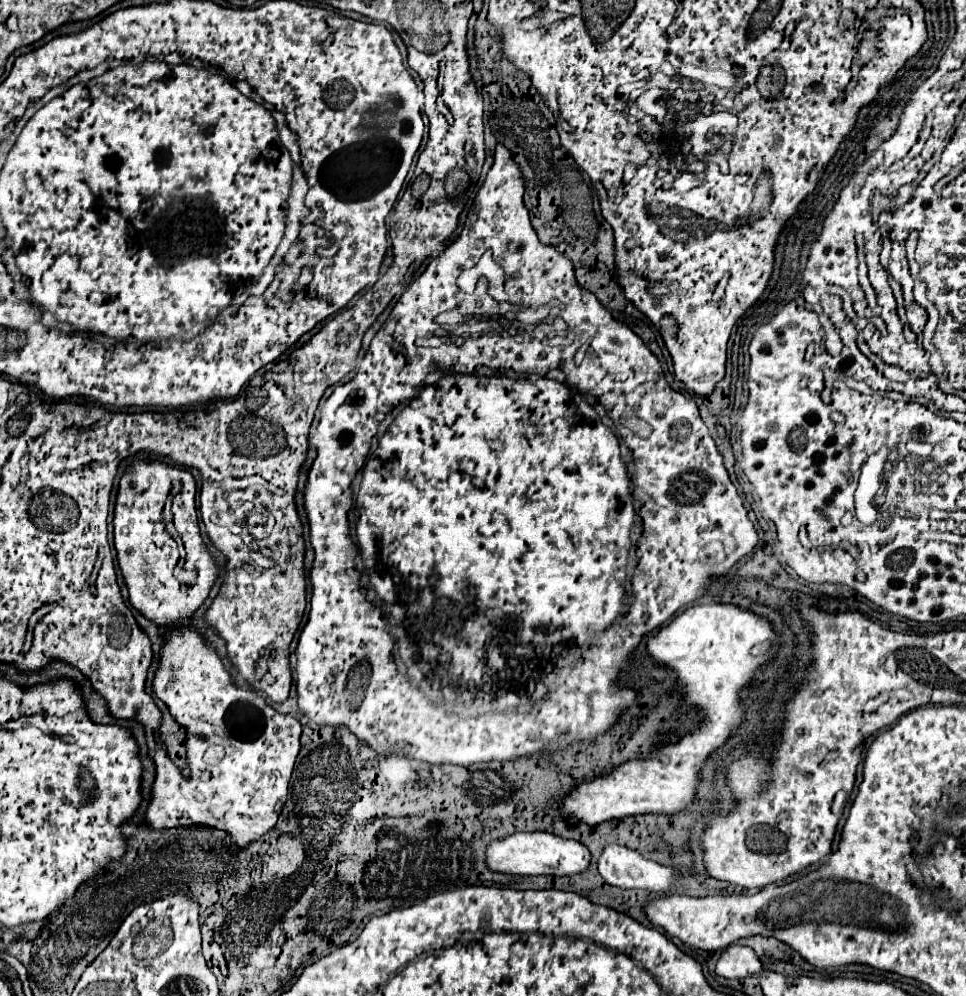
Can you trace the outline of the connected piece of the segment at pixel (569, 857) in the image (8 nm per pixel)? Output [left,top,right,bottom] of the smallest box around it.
[485,832,589,876]

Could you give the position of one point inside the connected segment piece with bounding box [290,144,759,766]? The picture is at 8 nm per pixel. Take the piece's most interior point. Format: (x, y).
(509, 485)

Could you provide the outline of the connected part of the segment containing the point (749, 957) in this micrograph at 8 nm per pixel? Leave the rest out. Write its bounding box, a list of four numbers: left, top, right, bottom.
[715,944,761,980]

